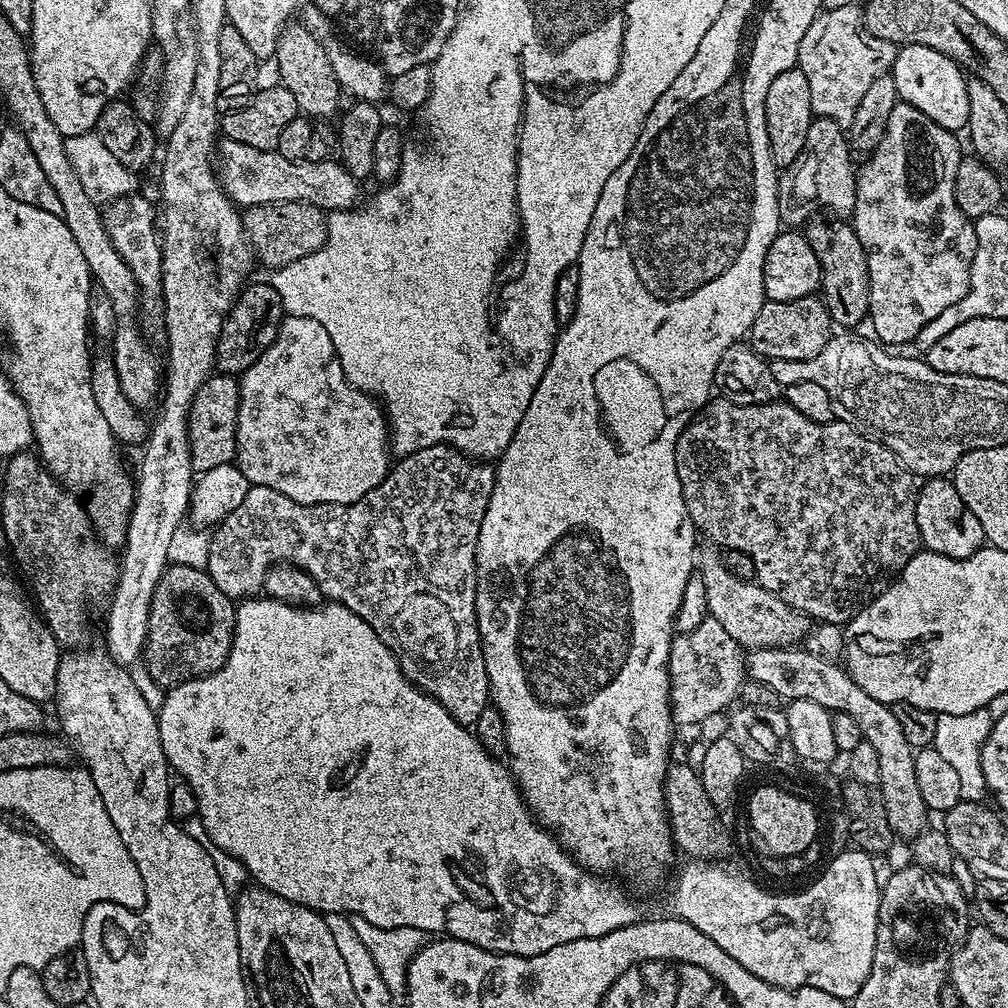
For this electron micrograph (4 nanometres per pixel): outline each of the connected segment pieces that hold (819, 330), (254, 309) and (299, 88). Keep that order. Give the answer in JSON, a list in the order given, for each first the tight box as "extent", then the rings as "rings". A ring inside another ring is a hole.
[{"extent":[748,295,833,360],"rings":[[[819,295],[794,298],[790,302],[765,301],[748,335],[750,346],[768,360],[809,360],[833,339],[832,315]]]},{"extent":[216,282,286,377],"rings":[[[271,282],[251,284],[237,296],[227,319],[224,320],[220,337],[216,340],[216,368],[226,376],[239,377],[246,370],[250,370],[250,366],[254,366],[254,362],[258,362],[262,354],[266,354],[286,315],[282,298],[278,298],[278,290],[274,290]]]},{"extent":[274,24,342,120],"rings":[[[302,24],[287,25],[277,40],[274,64],[278,66],[279,81],[295,96],[300,112],[314,120],[328,120],[337,115],[342,89],[330,64],[327,45]]]}]

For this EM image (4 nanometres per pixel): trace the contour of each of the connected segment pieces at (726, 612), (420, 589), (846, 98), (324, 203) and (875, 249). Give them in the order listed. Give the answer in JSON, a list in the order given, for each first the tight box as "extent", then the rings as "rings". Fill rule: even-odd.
[{"extent":[698,555,810,648],"rings":[[[719,555],[708,556],[698,568],[698,575],[706,588],[708,616],[722,622],[726,630],[735,638],[736,643],[756,648],[787,648],[801,643],[810,631],[809,617],[797,608],[791,608],[774,592],[766,590],[762,585],[751,580],[734,578],[730,570],[726,570],[723,559]]]},{"extent":[206,444,496,726],"rings":[[[435,444],[426,446],[409,456],[399,457],[389,467],[385,480],[378,486],[374,486],[374,490],[370,490],[370,494],[366,494],[353,504],[303,504],[294,502],[294,498],[286,498],[286,494],[278,494],[278,490],[270,490],[270,486],[254,484],[249,487],[246,498],[242,498],[238,510],[234,510],[225,520],[221,520],[219,524],[215,525],[210,536],[209,564],[206,571],[208,577],[214,582],[214,586],[218,586],[218,590],[222,590],[222,594],[233,598],[239,598],[239,596],[252,598],[263,589],[264,576],[272,569],[272,565],[286,563],[294,565],[295,568],[306,570],[306,574],[310,574],[310,578],[314,578],[321,593],[329,601],[354,610],[354,614],[358,614],[358,618],[362,618],[371,628],[376,629],[378,638],[382,638],[382,642],[386,642],[389,650],[396,655],[396,661],[400,663],[400,668],[404,671],[405,676],[420,691],[430,694],[438,702],[442,702],[442,706],[446,706],[446,710],[450,710],[450,714],[458,723],[475,726],[478,722],[478,714],[482,714],[482,710],[490,707],[484,648],[480,644],[480,631],[476,621],[476,547],[478,546],[478,534],[482,530],[482,518],[486,514],[486,506],[490,506],[490,494],[494,494],[495,481],[496,469],[491,463],[465,456],[450,444]],[[380,504],[404,504],[404,524],[396,524],[396,516],[392,512],[388,512],[384,516],[384,544],[388,547],[388,552],[386,549],[380,548]],[[380,584],[382,587],[388,588],[388,624],[380,624]]]},{"extent":[798,6,897,126],"rings":[[[838,6],[838,10],[821,11],[814,22],[810,22],[806,34],[802,34],[798,50],[798,67],[810,82],[813,113],[841,126],[850,125],[866,90],[876,78],[891,69],[897,51],[897,45],[870,34],[859,7]]]},{"extent":[218,138,360,214],"rings":[[[227,138],[219,141],[218,156],[224,190],[237,206],[249,208],[302,200],[305,204],[323,208],[328,214],[357,207],[359,200],[356,199],[360,196],[357,177],[349,174],[343,163],[335,159],[324,160],[320,164],[310,159],[294,161],[283,157],[277,150],[259,152],[254,150],[254,146],[242,146],[242,142]]]},{"extent":[850,102,976,346],"rings":[[[903,102],[897,103],[890,114],[889,124],[886,126],[884,137],[875,149],[873,149],[868,160],[864,165],[859,165],[856,174],[856,205],[850,217],[852,229],[858,234],[858,242],[862,242],[862,246],[866,250],[866,262],[868,269],[872,271],[870,274],[870,325],[876,331],[875,339],[884,346],[896,346],[892,344],[909,344],[911,345],[916,339],[917,329],[904,328],[911,320],[915,322],[931,322],[933,318],[938,318],[938,314],[942,314],[942,310],[946,310],[946,306],[954,306],[954,302],[958,302],[968,293],[970,286],[970,270],[974,262],[974,250],[976,249],[976,225],[968,219],[966,214],[962,214],[962,210],[958,206],[958,202],[954,198],[954,178],[958,174],[958,166],[962,159],[960,153],[960,144],[957,133],[947,132],[942,126],[938,126],[930,118],[926,118],[926,114],[922,114],[922,110],[918,110],[910,104]]]}]

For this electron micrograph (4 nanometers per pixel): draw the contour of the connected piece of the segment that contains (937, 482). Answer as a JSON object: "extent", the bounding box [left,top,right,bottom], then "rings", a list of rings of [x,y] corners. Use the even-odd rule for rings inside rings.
{"extent":[916,478,985,560],"rings":[[[928,478],[919,485],[916,494],[916,517],[918,518],[920,542],[927,551],[937,552],[946,558],[954,558],[955,560],[969,560],[979,548],[985,547],[982,522],[978,522],[978,518],[974,518],[974,514],[962,502],[962,498],[951,479]]]}

